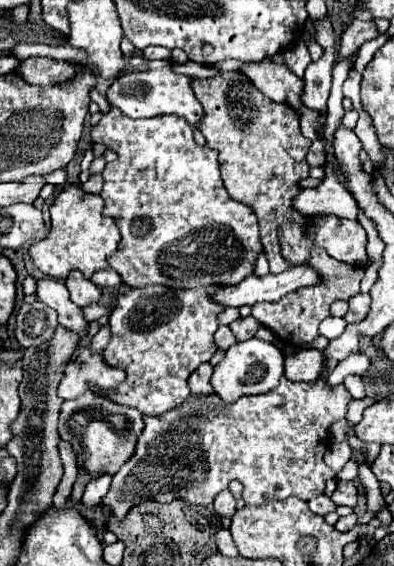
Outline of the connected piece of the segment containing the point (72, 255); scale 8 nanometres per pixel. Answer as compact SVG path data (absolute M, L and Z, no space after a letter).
M66 184L64 190L56 196L50 216L52 228L50 234L30 246L32 262L46 274L58 280L66 280L72 270L80 270L86 278L90 278L96 270L108 268L108 258L116 252L120 242L118 226L112 218L102 214L104 200L98 194L86 194L76 184Z

